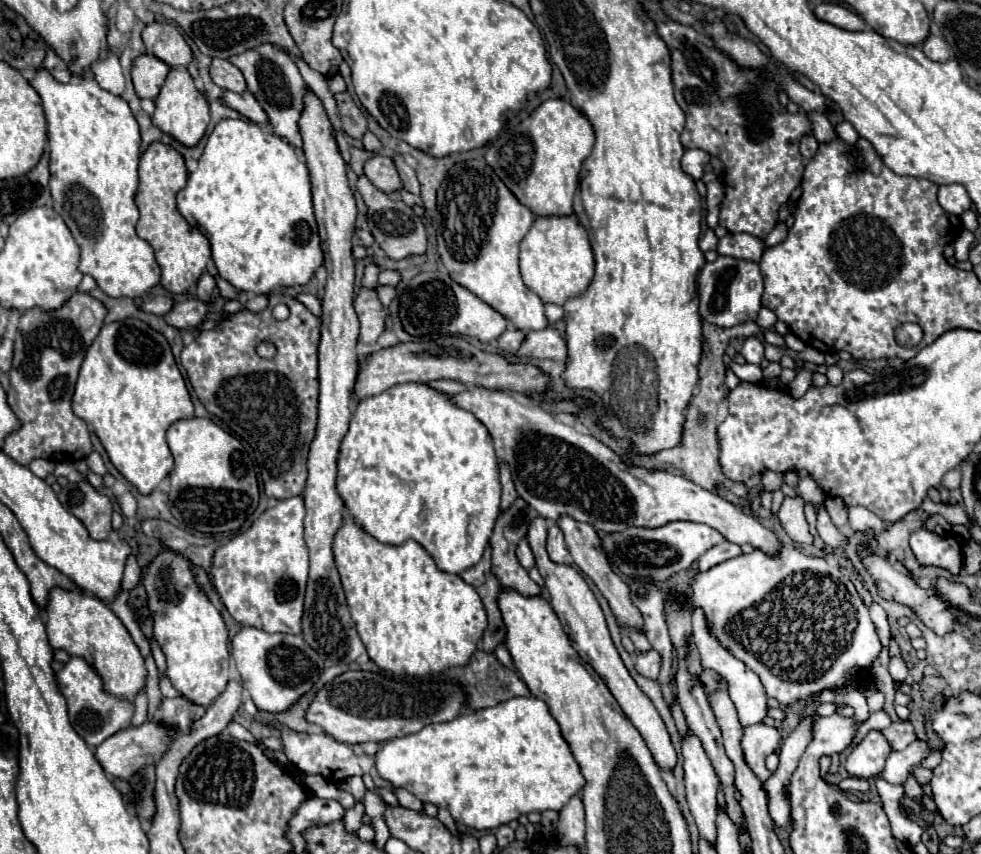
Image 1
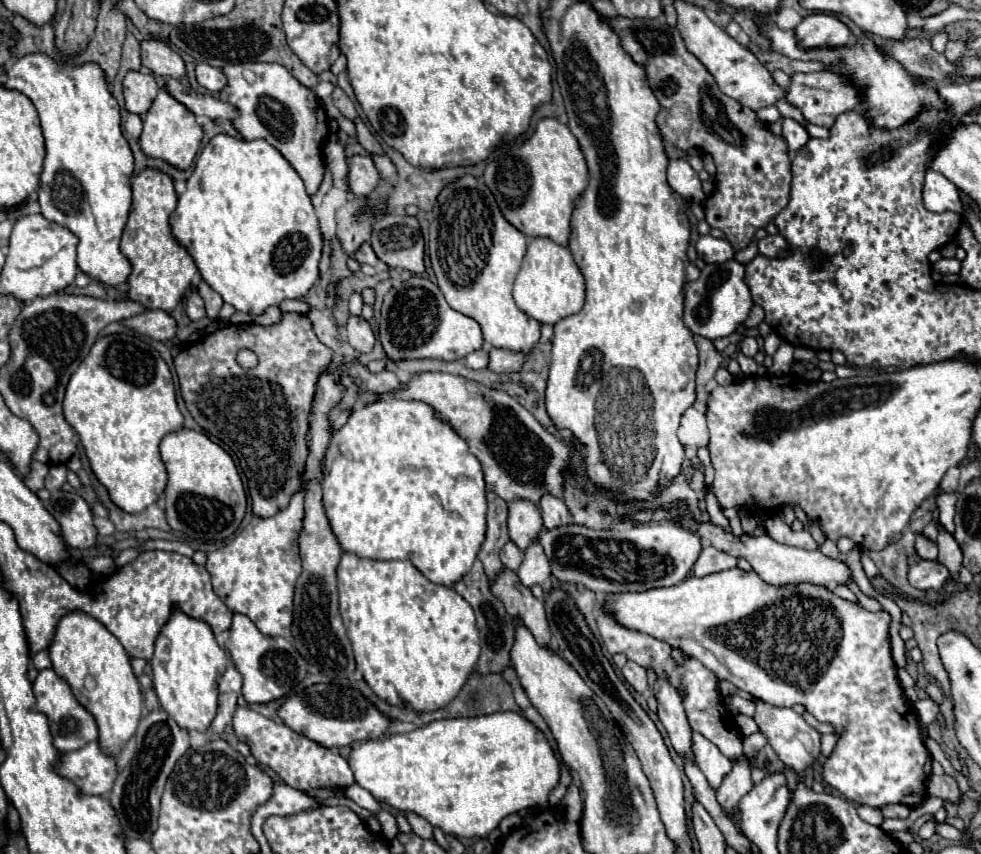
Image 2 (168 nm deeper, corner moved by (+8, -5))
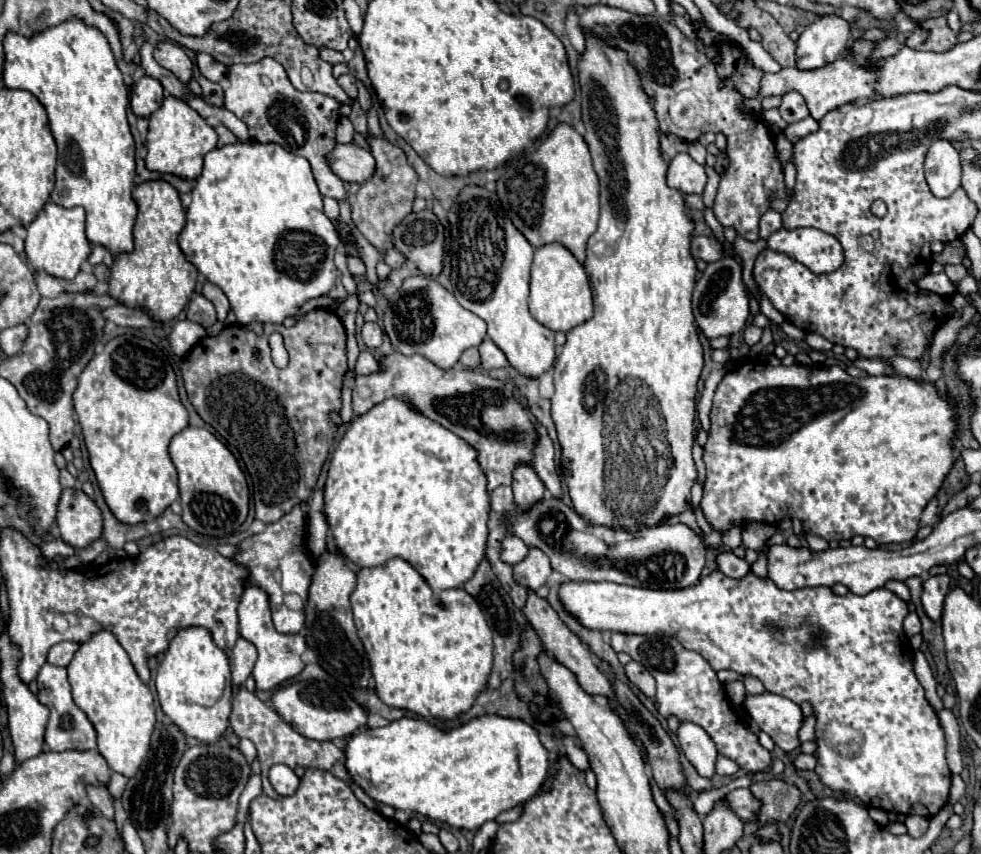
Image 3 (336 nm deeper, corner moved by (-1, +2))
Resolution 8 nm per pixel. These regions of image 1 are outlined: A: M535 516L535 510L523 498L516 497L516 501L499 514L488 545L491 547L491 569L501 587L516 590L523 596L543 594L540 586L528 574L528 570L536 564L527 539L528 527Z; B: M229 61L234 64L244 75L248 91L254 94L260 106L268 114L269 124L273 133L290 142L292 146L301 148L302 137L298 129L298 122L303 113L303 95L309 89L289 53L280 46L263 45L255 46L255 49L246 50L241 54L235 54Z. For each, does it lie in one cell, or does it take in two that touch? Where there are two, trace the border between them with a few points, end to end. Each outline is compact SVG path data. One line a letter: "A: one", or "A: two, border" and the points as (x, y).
A: two, border (526, 538), (515, 547), (514, 551), (517, 560), (527, 571)
B: one

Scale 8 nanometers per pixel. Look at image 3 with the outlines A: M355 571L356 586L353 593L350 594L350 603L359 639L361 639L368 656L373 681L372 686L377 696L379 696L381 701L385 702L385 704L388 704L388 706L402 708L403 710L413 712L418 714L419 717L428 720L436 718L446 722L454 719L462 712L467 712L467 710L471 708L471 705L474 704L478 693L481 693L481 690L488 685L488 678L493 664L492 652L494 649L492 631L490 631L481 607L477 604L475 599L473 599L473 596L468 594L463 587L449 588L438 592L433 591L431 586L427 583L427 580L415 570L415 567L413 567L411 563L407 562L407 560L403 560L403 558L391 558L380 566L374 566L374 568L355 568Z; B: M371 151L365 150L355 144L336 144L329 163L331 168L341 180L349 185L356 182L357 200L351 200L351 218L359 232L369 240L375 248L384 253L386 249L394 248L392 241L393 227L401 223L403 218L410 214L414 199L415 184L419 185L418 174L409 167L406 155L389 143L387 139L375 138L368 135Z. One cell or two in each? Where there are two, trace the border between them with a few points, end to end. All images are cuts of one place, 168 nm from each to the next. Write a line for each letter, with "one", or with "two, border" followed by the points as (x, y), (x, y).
A: one
B: two, border (370, 151), (375, 161), (374, 171), (370, 177), (357, 186)

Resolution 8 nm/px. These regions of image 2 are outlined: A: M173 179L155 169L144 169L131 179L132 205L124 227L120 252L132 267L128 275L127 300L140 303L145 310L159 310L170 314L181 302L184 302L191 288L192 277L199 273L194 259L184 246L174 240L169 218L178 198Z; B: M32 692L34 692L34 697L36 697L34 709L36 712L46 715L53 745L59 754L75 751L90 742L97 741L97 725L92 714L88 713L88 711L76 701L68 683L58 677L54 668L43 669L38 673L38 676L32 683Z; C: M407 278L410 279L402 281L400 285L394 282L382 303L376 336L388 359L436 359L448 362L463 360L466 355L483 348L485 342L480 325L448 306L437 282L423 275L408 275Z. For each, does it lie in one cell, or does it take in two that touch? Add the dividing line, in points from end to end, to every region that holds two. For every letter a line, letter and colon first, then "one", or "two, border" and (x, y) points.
A: one
B: one
C: one

